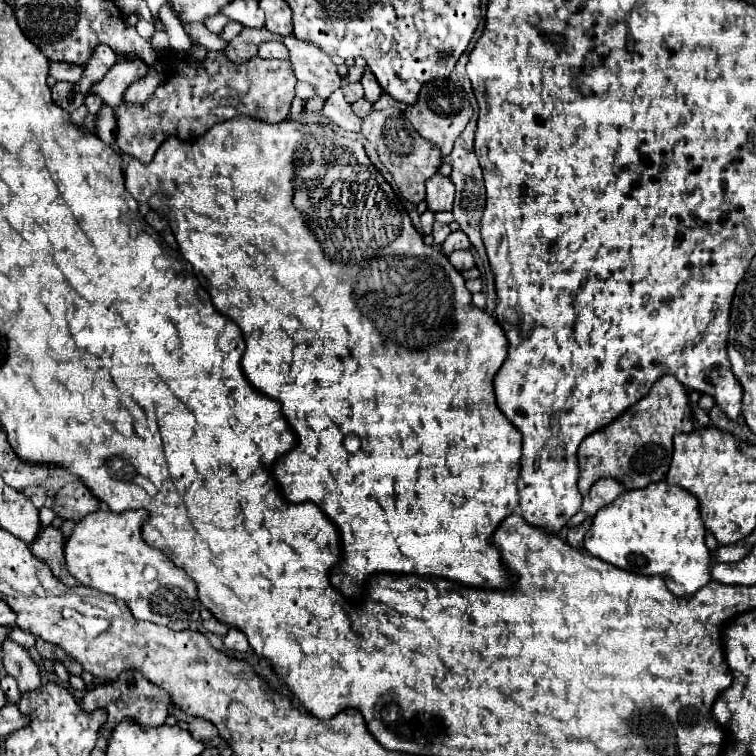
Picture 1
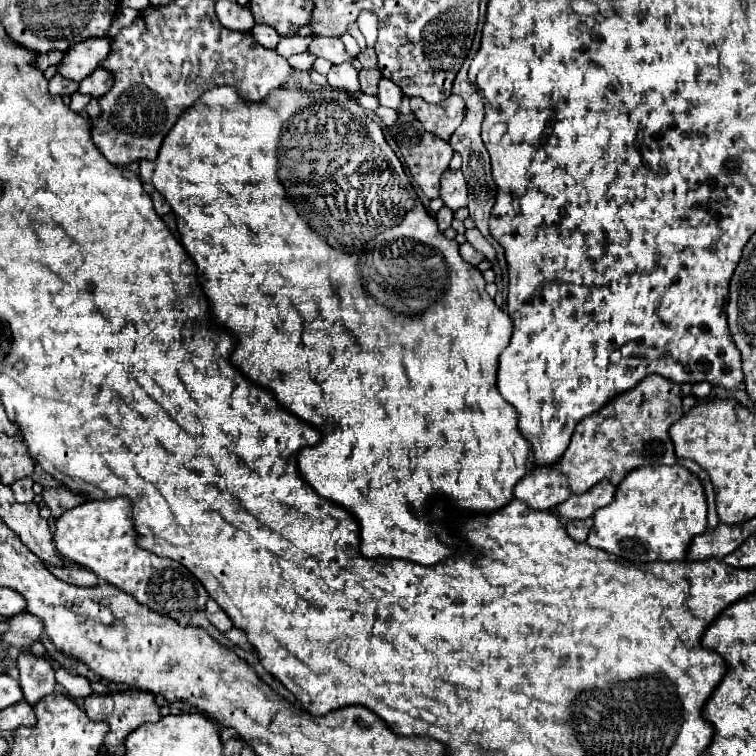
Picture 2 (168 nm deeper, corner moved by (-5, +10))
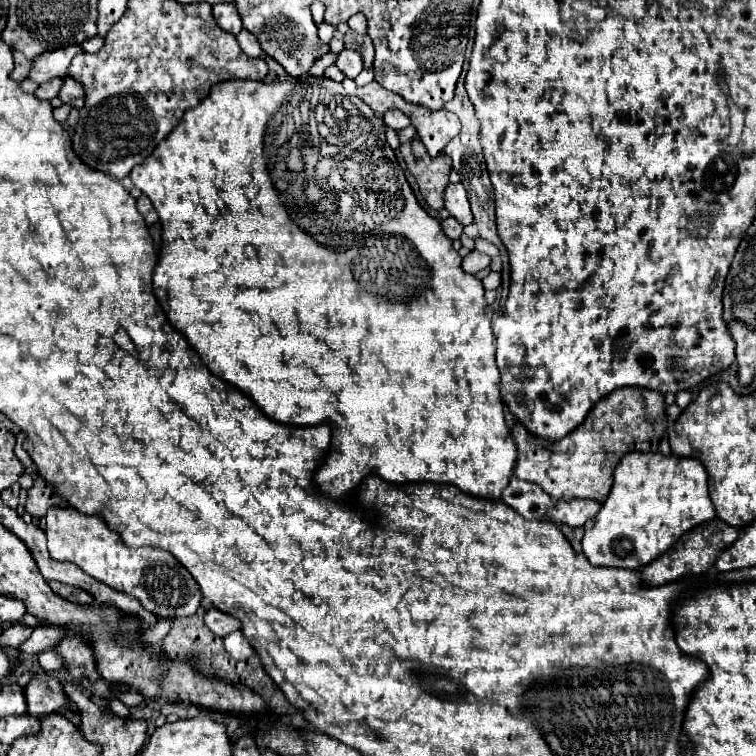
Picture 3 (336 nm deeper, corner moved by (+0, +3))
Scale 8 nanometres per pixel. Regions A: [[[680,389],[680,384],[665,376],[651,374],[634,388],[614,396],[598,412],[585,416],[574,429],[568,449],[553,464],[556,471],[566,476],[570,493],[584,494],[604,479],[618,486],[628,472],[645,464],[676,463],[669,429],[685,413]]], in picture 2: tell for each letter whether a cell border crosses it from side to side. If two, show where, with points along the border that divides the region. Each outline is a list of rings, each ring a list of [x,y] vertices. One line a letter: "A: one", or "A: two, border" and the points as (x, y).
A: one

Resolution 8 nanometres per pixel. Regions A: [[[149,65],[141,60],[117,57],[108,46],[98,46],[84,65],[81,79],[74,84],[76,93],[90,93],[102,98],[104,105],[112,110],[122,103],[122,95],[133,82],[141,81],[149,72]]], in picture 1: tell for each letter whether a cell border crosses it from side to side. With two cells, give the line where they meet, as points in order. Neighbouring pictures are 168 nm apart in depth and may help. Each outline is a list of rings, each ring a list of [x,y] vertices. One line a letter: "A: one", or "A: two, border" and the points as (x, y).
A: two, border (119, 58), (91, 88), (92, 92)

